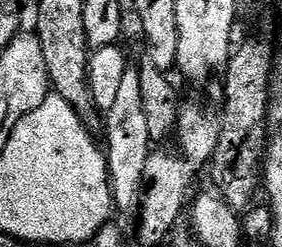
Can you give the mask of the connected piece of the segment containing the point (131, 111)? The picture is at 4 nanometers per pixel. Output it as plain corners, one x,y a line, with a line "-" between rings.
128,71
119,88
115,104
108,109
107,116
107,142
109,148
105,154
107,160
108,178
111,181
112,203
119,211
134,213
142,205
142,193
145,189
146,178
144,176
145,164
151,153
153,143
149,136
149,122
145,116
144,105
142,104
142,90
140,86
140,76
138,71

